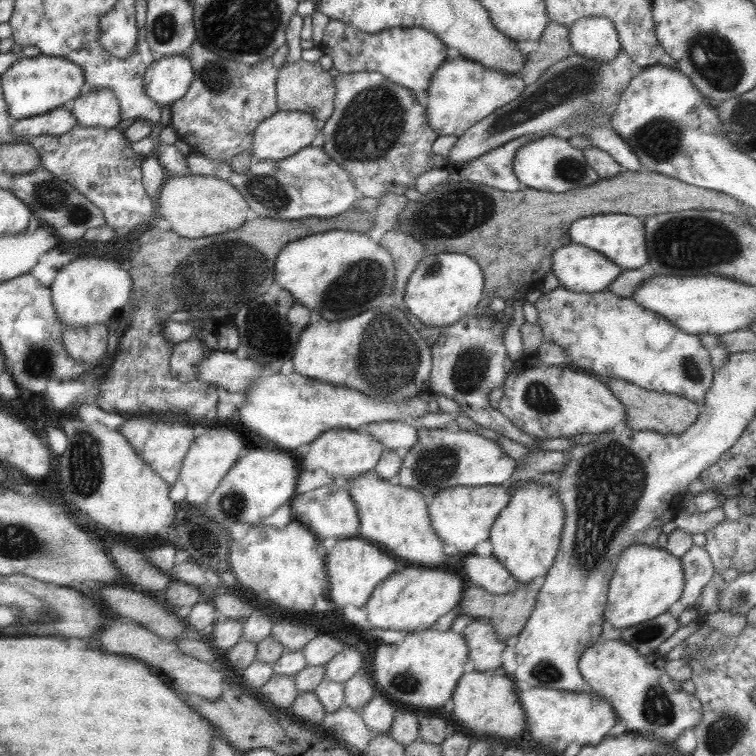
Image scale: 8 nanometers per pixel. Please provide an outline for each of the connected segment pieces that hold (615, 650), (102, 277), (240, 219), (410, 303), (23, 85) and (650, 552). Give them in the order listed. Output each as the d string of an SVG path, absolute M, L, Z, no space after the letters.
M601 635L589 646L579 660L579 671L591 686L591 692L612 705L617 720L626 724L626 732L646 734L668 744L688 728L703 719L699 698L682 689L680 681L670 678L665 669L658 669L646 661L646 656L621 639L606 639Z
M94 256L74 258L67 266L62 266L49 286L59 321L71 328L110 325L112 321L118 320L131 298L132 287L132 277L125 266L114 260L100 260Z
M192 174L166 181L157 196L156 209L160 218L170 222L172 232L190 240L236 230L248 220L250 210L243 194L230 182L222 178Z
M436 254L423 258L408 280L403 304L408 314L418 318L424 326L450 326L468 314L474 314L476 305L483 298L484 278L482 267L467 254Z
M41 55L36 58L19 57L1 75L1 87L12 122L35 117L62 106L69 106L86 90L84 72L67 59Z
M633 544L624 550L615 564L609 582L603 618L614 628L628 628L668 612L684 588L681 560L657 545Z

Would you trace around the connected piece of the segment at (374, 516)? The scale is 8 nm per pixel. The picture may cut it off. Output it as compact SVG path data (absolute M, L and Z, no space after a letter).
M364 474L342 483L348 487L358 512L360 539L375 544L384 552L410 564L444 568L442 564L448 560L448 555L444 553L445 544L432 528L427 503L418 490L393 486L376 474L372 476Z

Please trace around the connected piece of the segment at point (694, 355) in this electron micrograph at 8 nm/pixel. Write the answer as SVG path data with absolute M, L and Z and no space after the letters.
M560 286L543 293L532 306L537 310L537 325L542 329L543 342L560 346L566 352L566 362L563 365L566 368L572 366L574 370L586 370L596 376L620 378L646 390L687 398L699 406L705 401L715 368L699 335L680 330L680 327L674 326L668 319L640 306L631 296L624 297L606 290L579 293Z

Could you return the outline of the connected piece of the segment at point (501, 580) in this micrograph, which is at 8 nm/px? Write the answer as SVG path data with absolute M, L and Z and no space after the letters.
M469 554L464 570L469 584L483 588L490 594L508 594L519 586L512 574L492 554Z

